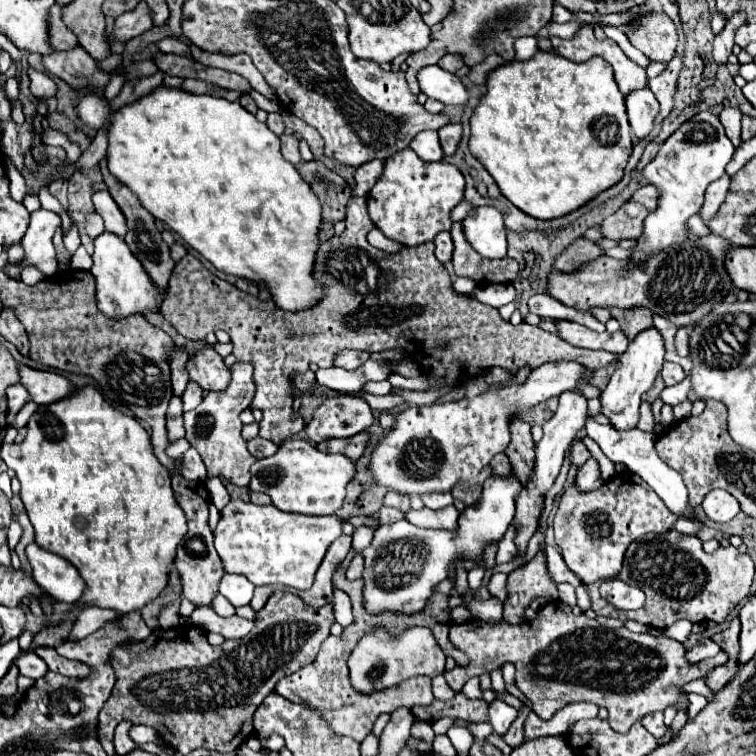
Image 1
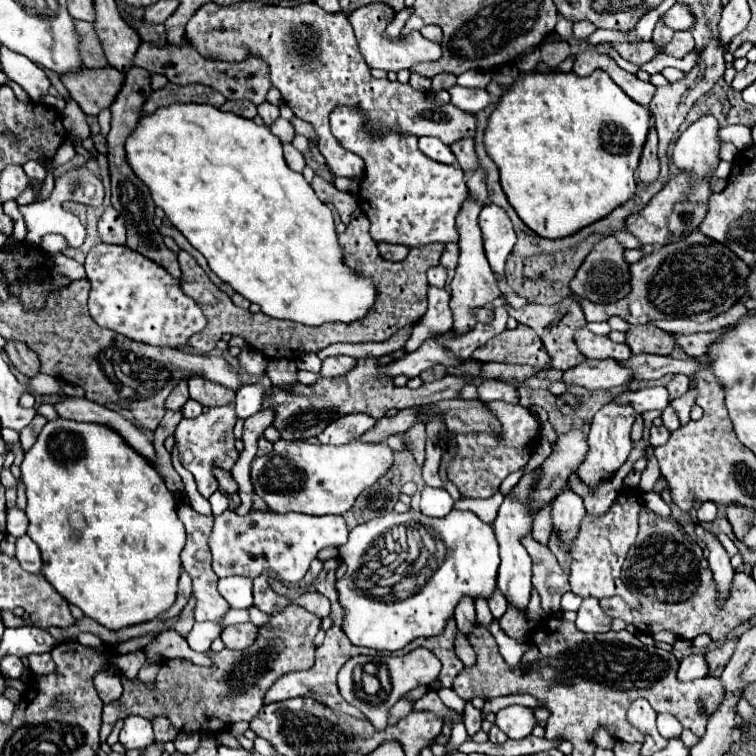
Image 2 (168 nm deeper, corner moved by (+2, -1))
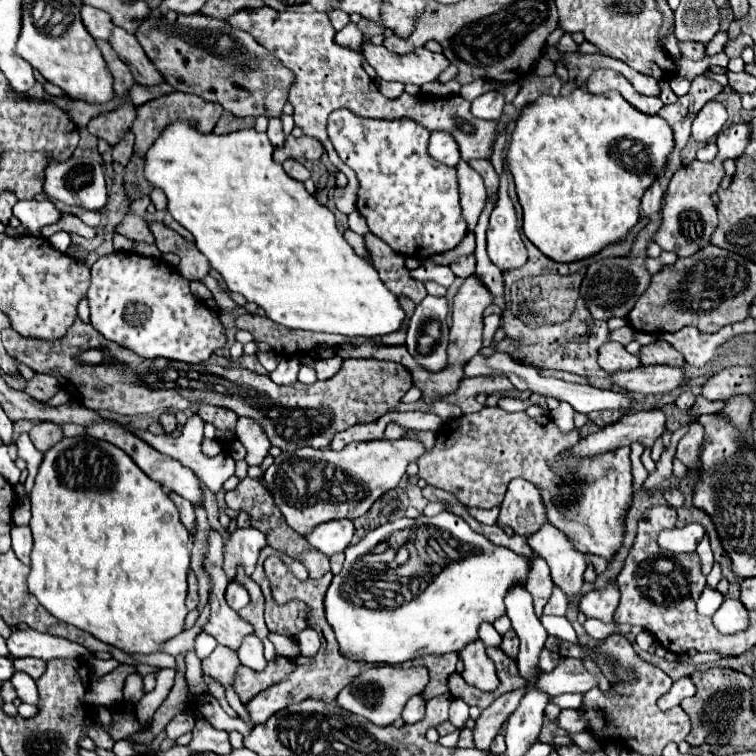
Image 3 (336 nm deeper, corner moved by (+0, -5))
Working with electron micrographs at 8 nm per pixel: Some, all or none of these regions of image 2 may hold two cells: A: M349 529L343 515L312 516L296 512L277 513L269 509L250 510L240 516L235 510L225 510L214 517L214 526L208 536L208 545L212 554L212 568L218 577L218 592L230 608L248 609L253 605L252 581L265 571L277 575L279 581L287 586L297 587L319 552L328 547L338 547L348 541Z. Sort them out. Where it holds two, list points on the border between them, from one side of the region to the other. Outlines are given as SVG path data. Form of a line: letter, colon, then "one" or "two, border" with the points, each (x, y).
A: two, border (218, 579), (223, 576), (238, 574), (252, 580)

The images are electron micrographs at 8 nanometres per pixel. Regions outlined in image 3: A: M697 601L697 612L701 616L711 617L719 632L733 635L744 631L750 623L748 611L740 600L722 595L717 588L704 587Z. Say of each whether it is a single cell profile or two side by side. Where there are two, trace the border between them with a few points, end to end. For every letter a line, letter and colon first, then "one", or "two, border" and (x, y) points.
A: two, border (724, 596), (718, 607), (712, 617)

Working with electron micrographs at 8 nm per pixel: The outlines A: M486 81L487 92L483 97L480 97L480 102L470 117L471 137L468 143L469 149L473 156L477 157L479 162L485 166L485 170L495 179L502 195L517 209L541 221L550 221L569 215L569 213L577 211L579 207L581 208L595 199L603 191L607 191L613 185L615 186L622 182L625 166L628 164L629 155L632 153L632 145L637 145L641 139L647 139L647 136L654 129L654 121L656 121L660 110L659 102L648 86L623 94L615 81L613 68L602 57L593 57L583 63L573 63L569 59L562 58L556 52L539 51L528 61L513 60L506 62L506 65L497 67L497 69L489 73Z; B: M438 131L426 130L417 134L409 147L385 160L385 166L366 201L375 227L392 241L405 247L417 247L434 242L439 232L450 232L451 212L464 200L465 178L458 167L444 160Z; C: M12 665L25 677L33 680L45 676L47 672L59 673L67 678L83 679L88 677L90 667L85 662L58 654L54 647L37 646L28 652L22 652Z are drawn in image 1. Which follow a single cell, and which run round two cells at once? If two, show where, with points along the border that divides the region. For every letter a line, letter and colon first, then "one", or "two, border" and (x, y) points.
A: two, border (626, 94), (624, 102), (631, 129), (632, 144)
B: two, border (409, 146), (424, 160), (443, 160)
C: two, border (31, 650), (44, 662), (49, 671)

